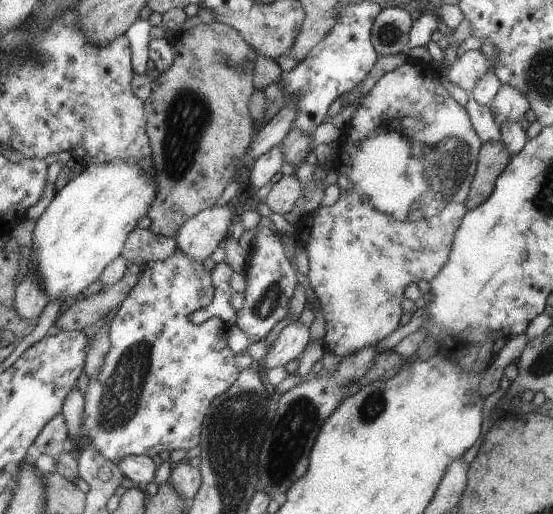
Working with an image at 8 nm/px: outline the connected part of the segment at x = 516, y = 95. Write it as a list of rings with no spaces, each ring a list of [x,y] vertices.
[[[501,85],[490,105],[493,121],[501,126],[504,122],[516,122],[524,117],[528,107],[527,97],[511,85]]]

